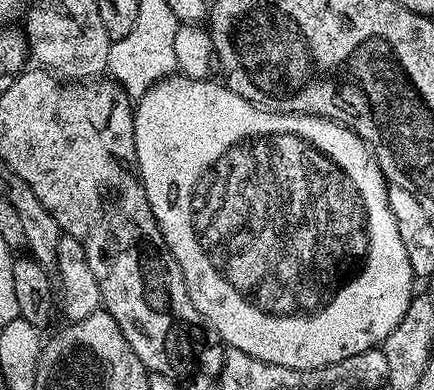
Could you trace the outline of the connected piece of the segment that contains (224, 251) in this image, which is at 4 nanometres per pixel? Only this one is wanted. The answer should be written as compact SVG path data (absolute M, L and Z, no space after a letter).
M173 73L166 79L160 79L155 87L150 88L145 95L139 96L132 117L134 145L136 146L134 167L140 176L141 183L144 185L144 196L148 198L150 209L158 221L158 229L166 241L168 252L176 258L178 265L182 269L182 277L186 281L186 289L190 293L190 301L194 301L194 309L198 309L198 313L205 323L228 347L238 349L258 361L269 363L270 365L282 365L290 369L309 371L310 369L318 369L326 365L340 363L346 357L354 357L371 347L380 347L384 338L394 329L394 325L398 325L398 321L402 321L406 309L413 301L414 290L412 291L412 283L414 284L414 276L410 269L410 257L406 257L406 245L402 245L402 233L398 233L398 223L394 221L394 213L390 213L390 201L388 200L389 182L384 178L382 169L377 165L375 157L372 156L372 150L368 148L368 144L363 143L353 133L351 127L343 122L326 119L323 115L302 115L294 111L273 111L266 107L260 107L257 103L246 101L241 95L231 91L223 82L212 82L211 78L191 79L185 75Z

